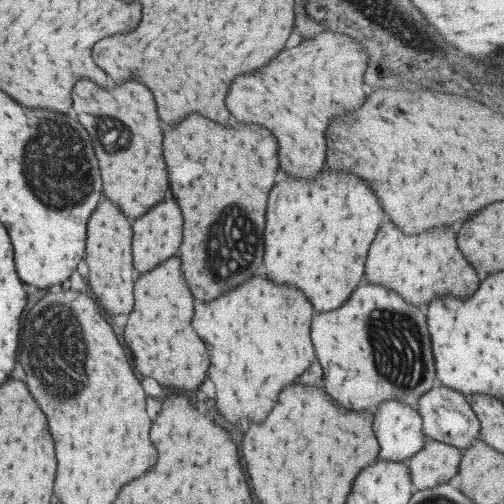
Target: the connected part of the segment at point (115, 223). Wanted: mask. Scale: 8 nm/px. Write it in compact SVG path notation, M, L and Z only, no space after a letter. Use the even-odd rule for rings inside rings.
M110 200L100 202L88 220L86 264L88 264L88 288L92 288L98 302L106 308L110 316L130 314L134 306L133 226L128 218L120 214Z

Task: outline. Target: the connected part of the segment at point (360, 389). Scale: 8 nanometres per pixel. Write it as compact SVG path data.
M360 286L340 310L314 314L312 342L316 358L324 368L326 392L350 410L375 412L385 400L398 400L416 406L418 399L438 383L426 311L420 306L408 306L396 292L380 286Z

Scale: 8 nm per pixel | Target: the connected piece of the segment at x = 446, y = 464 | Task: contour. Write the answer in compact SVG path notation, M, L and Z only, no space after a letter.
M426 438L423 449L406 462L414 490L434 488L456 480L462 457L462 451L455 446Z

